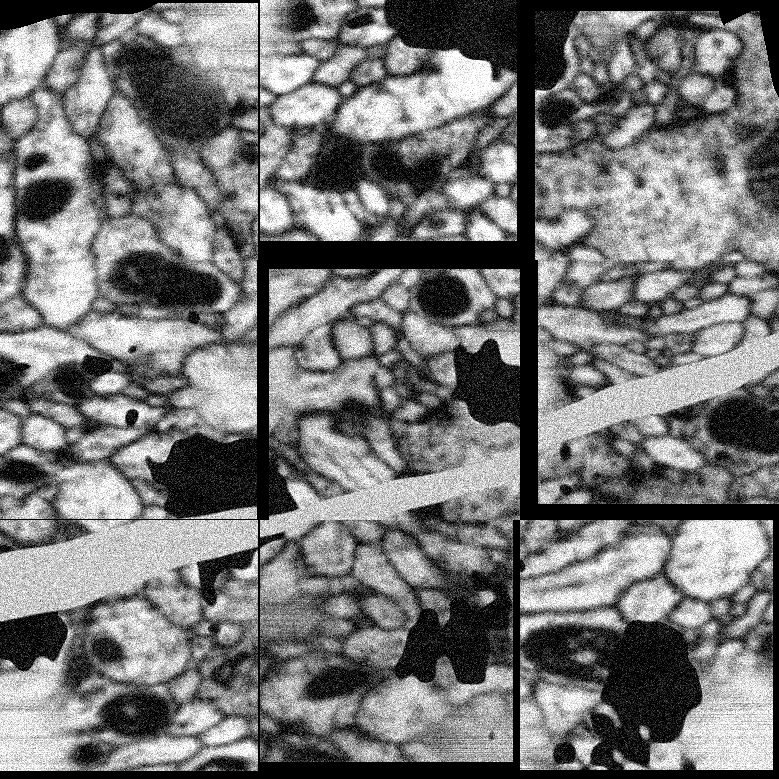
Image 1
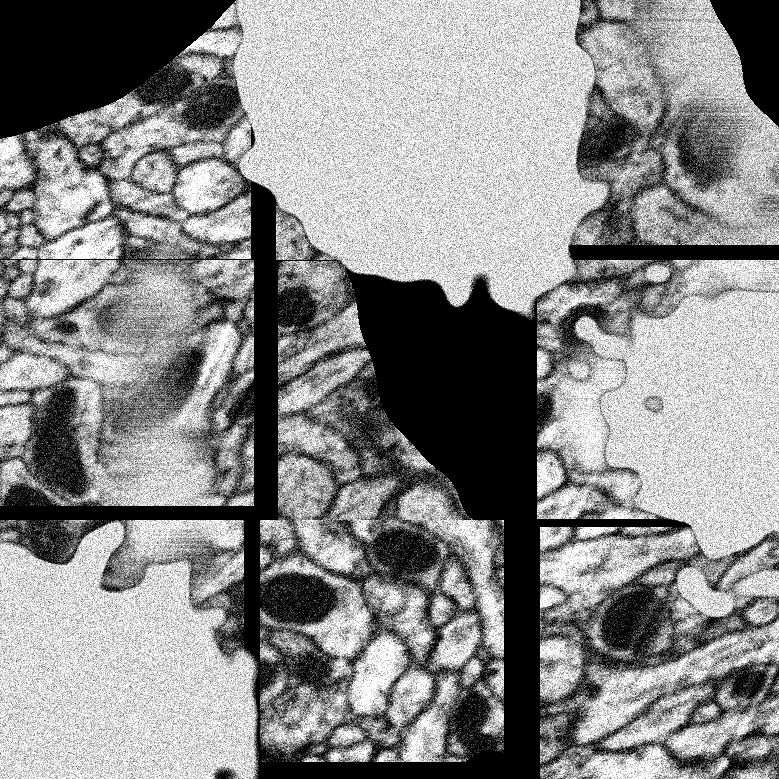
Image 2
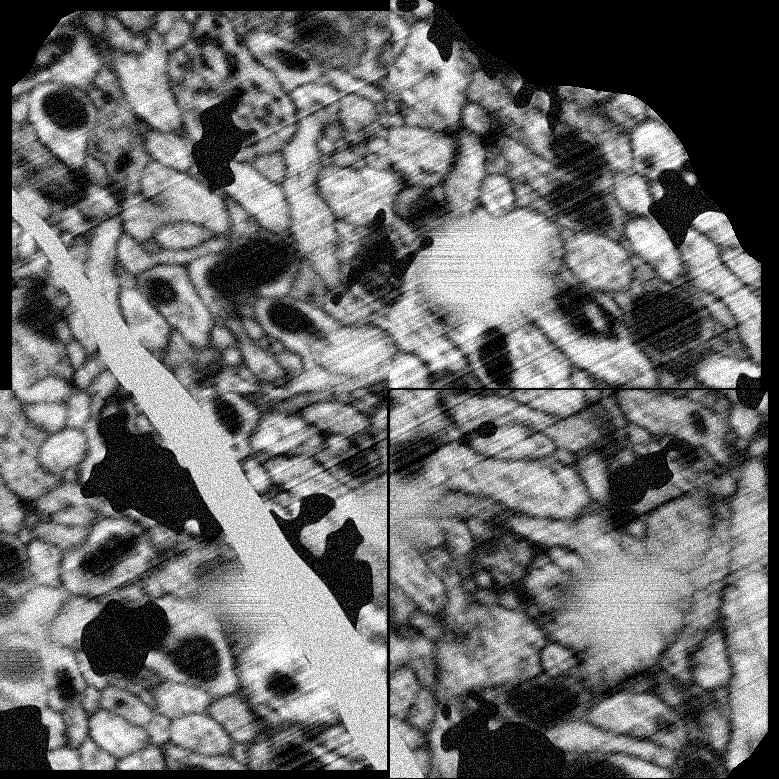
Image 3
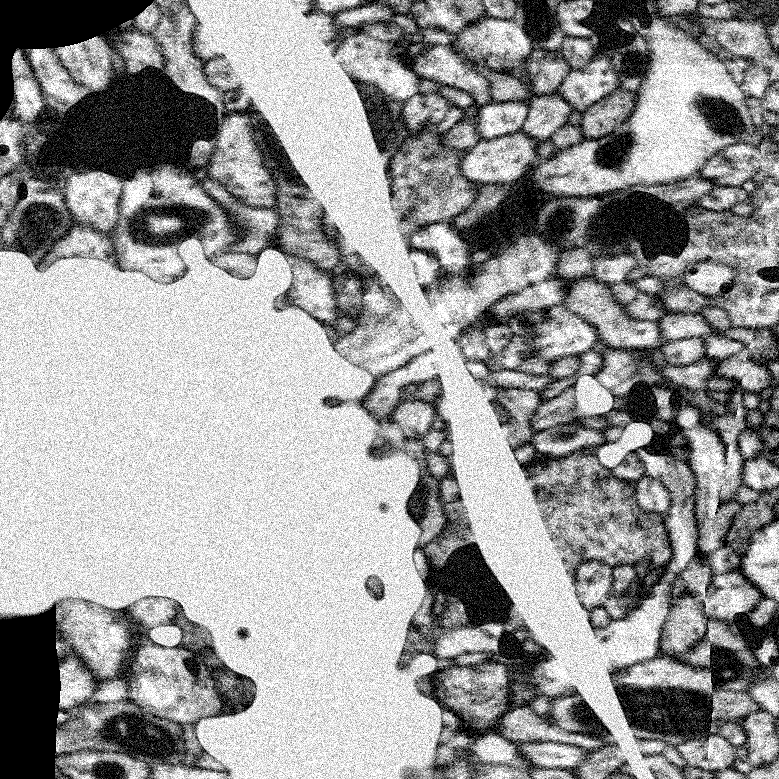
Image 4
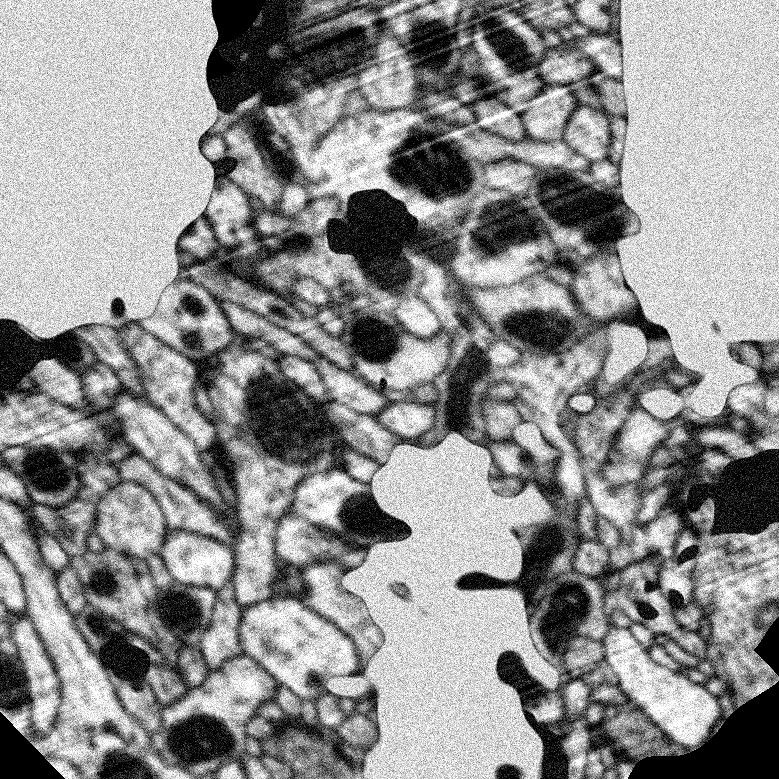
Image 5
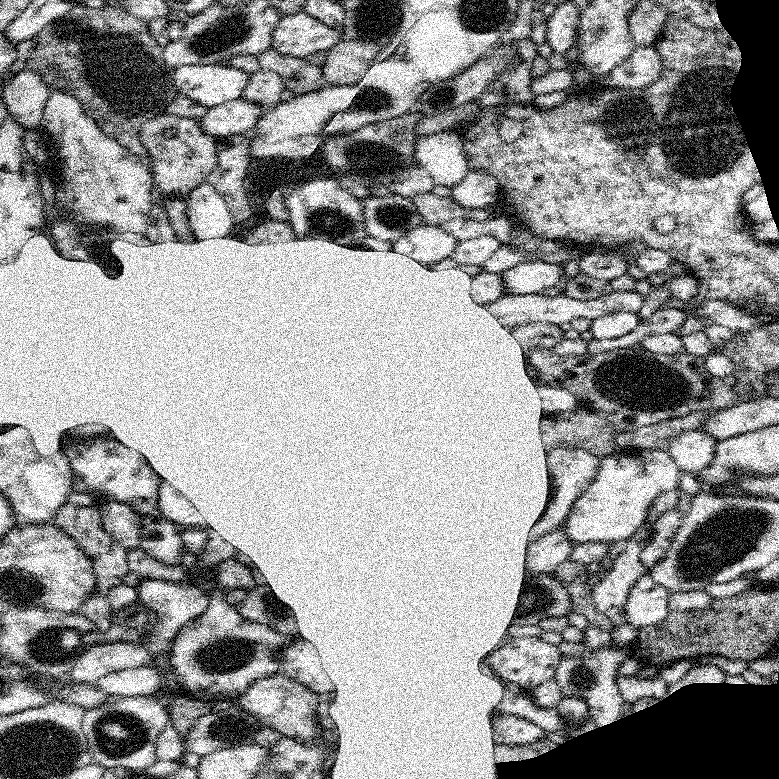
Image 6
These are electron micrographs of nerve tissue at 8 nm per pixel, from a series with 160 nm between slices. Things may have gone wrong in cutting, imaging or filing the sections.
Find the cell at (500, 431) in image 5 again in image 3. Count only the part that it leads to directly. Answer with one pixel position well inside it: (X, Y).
(301, 477)

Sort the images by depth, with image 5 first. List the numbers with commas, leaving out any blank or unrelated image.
5, 2, 3, 6, 1, 4

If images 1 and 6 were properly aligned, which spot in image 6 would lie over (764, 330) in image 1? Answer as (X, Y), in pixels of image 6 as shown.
(670, 320)

